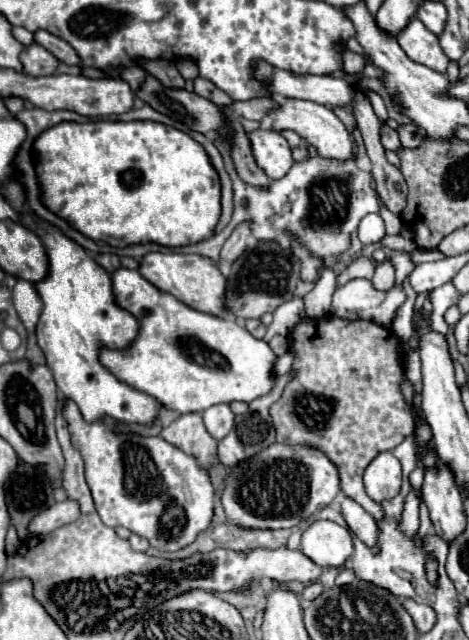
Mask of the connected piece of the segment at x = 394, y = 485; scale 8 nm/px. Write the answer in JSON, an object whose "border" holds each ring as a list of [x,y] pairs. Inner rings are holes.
{"border":[[[384,451],[374,457],[364,471],[364,487],[376,503],[394,499],[402,487],[400,461],[390,451]]]}

